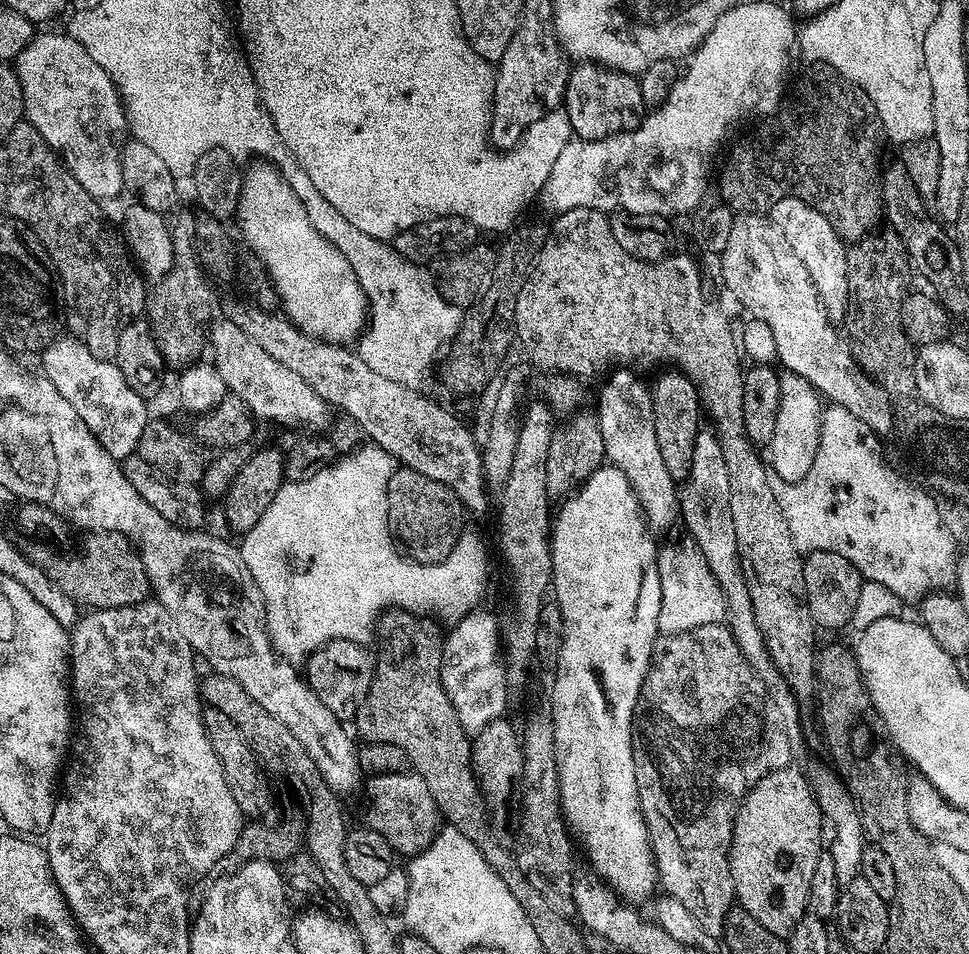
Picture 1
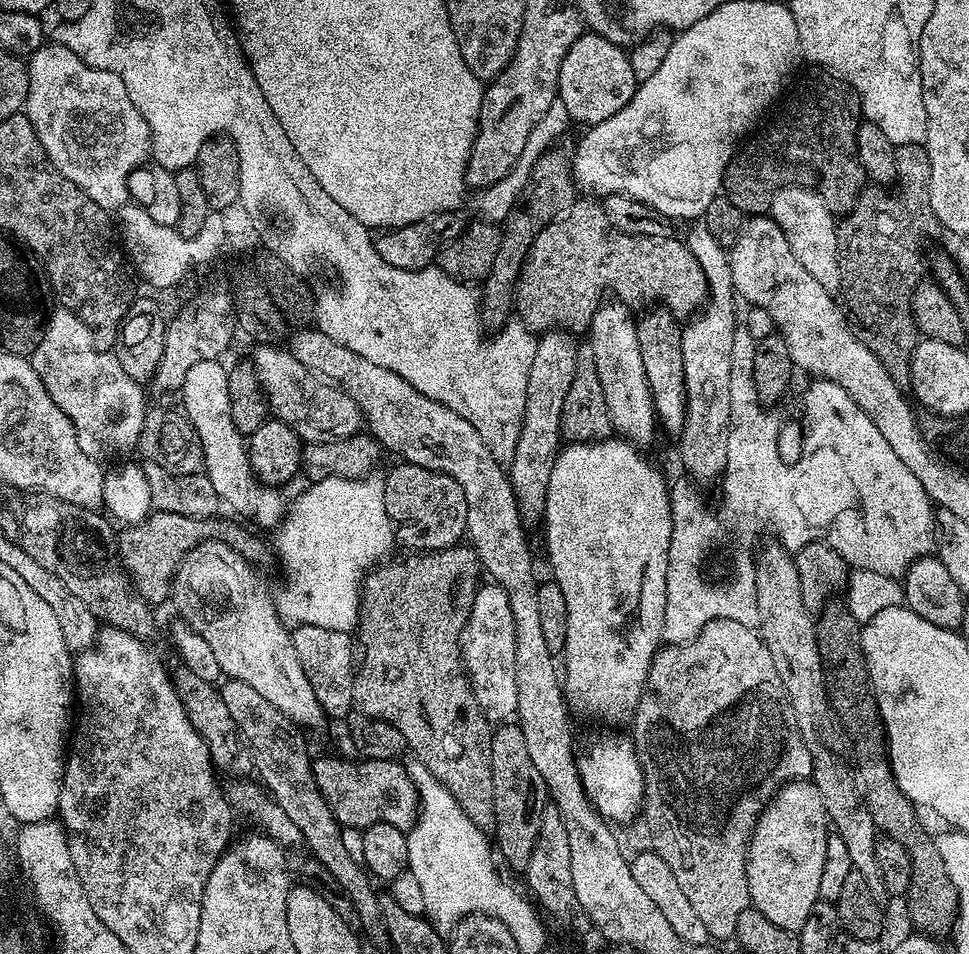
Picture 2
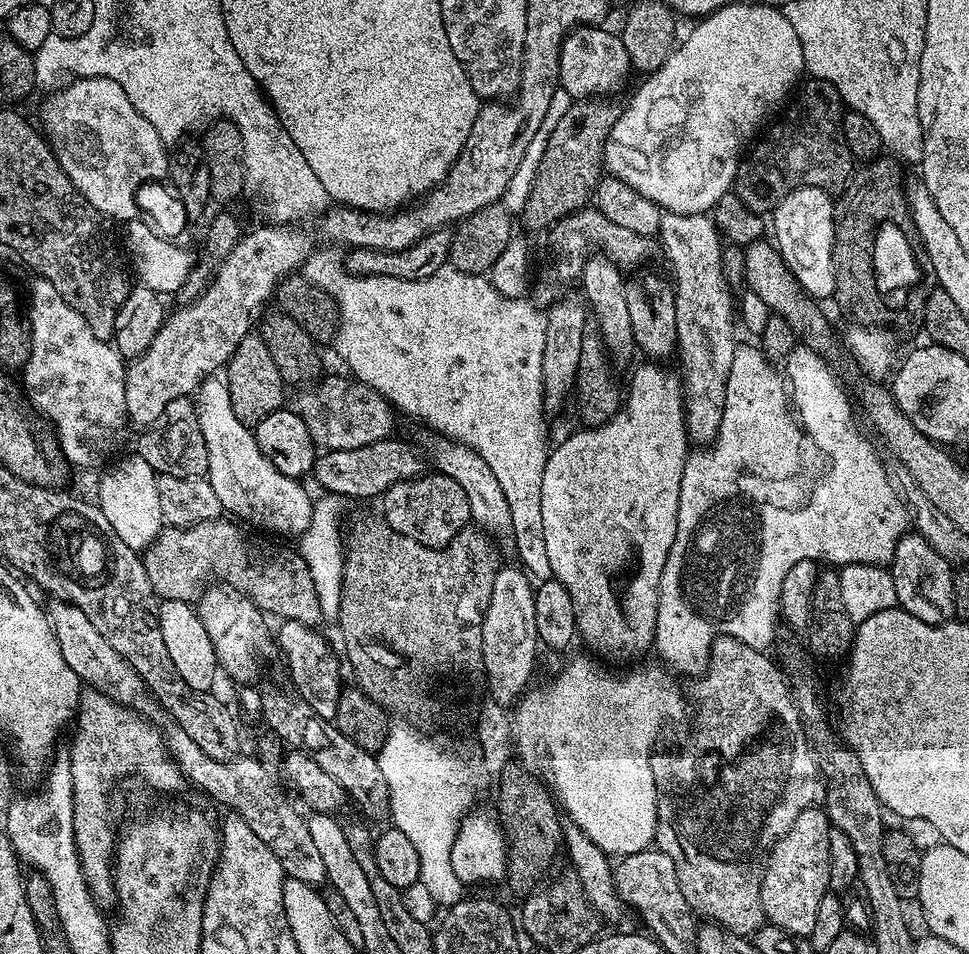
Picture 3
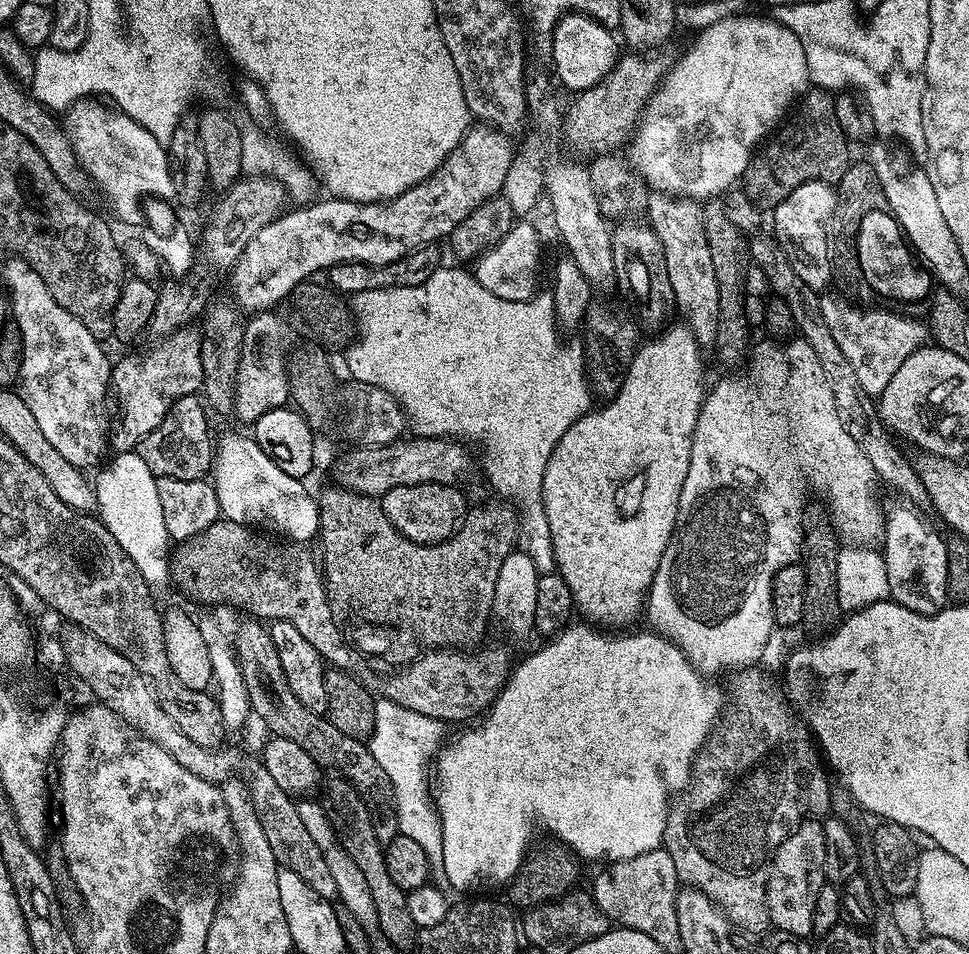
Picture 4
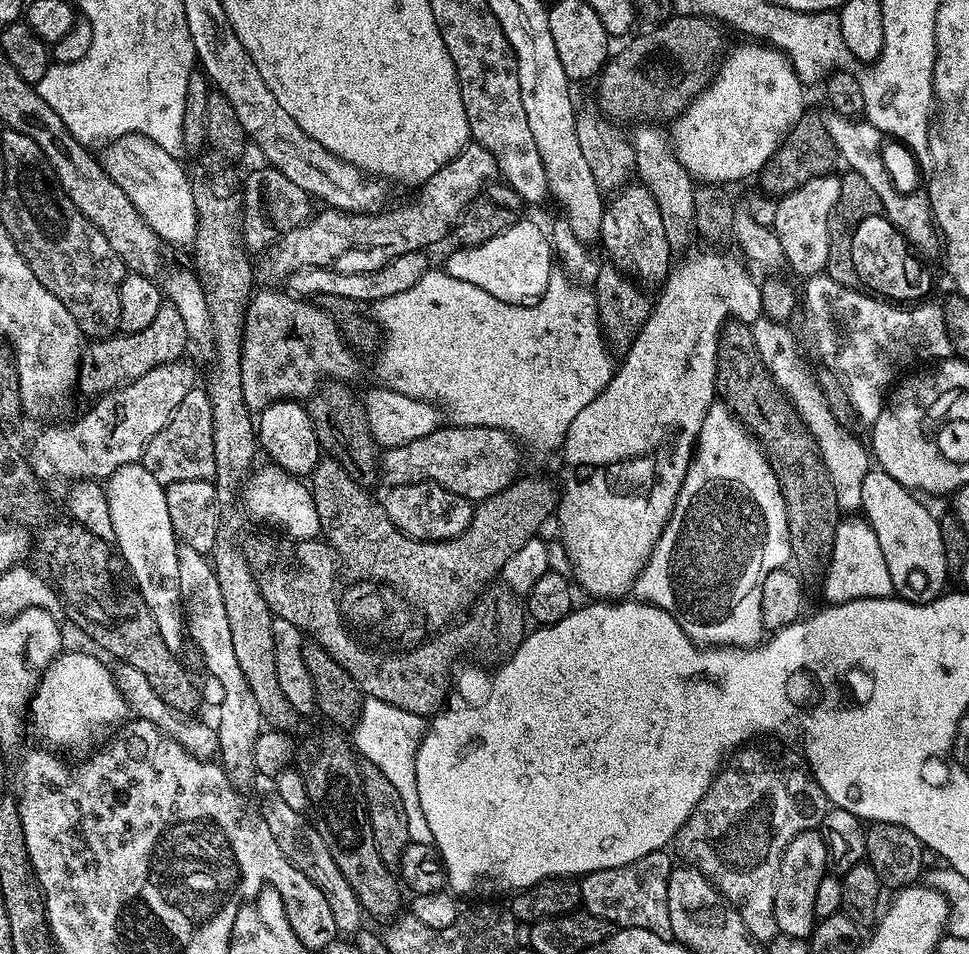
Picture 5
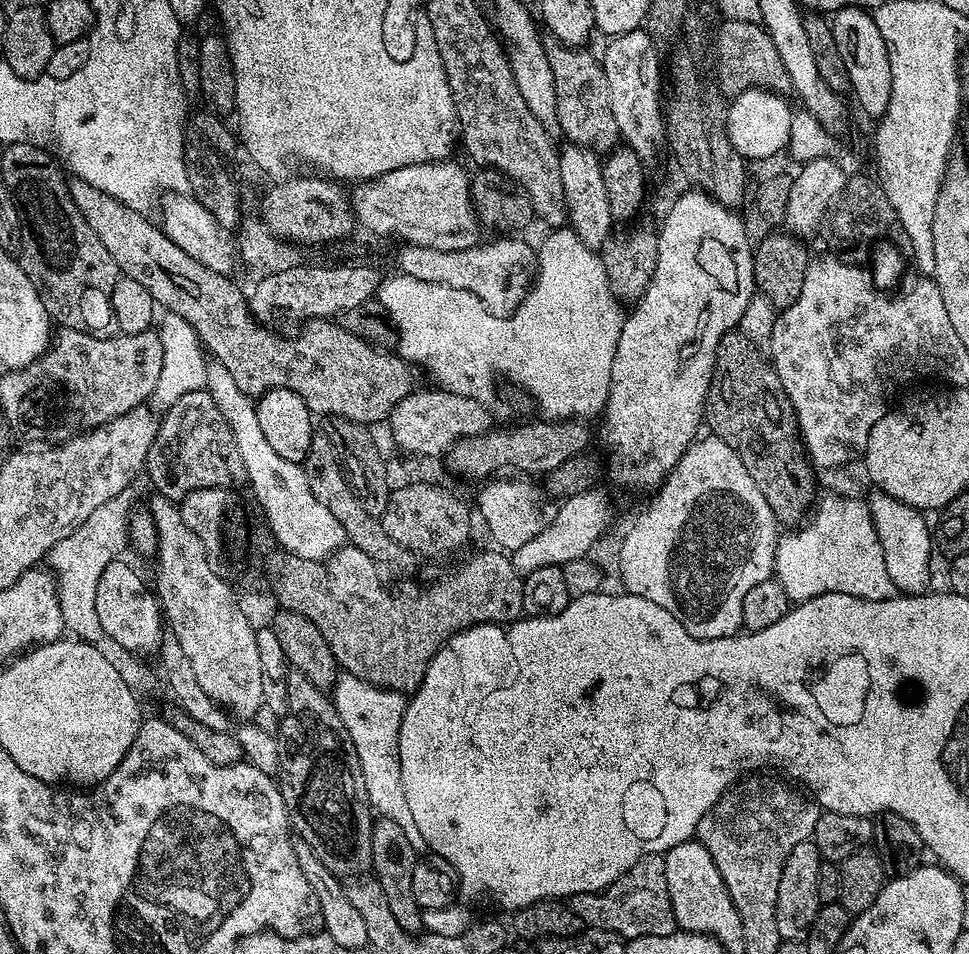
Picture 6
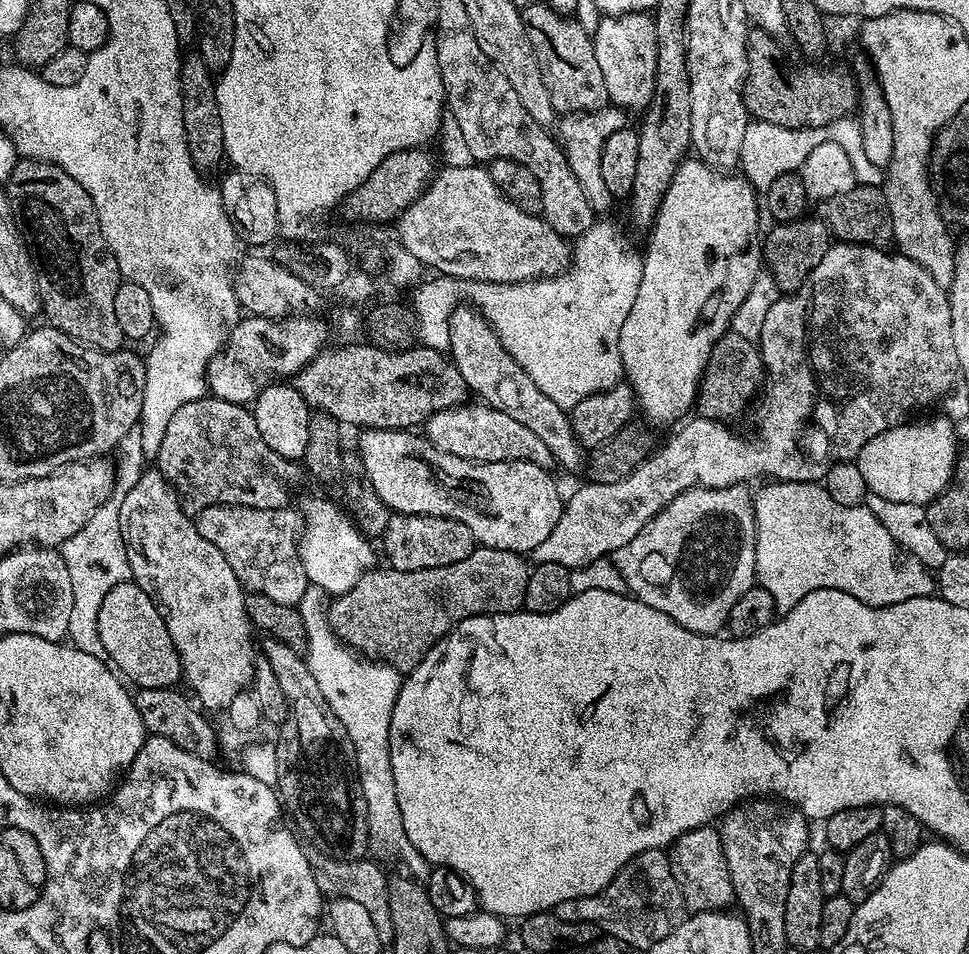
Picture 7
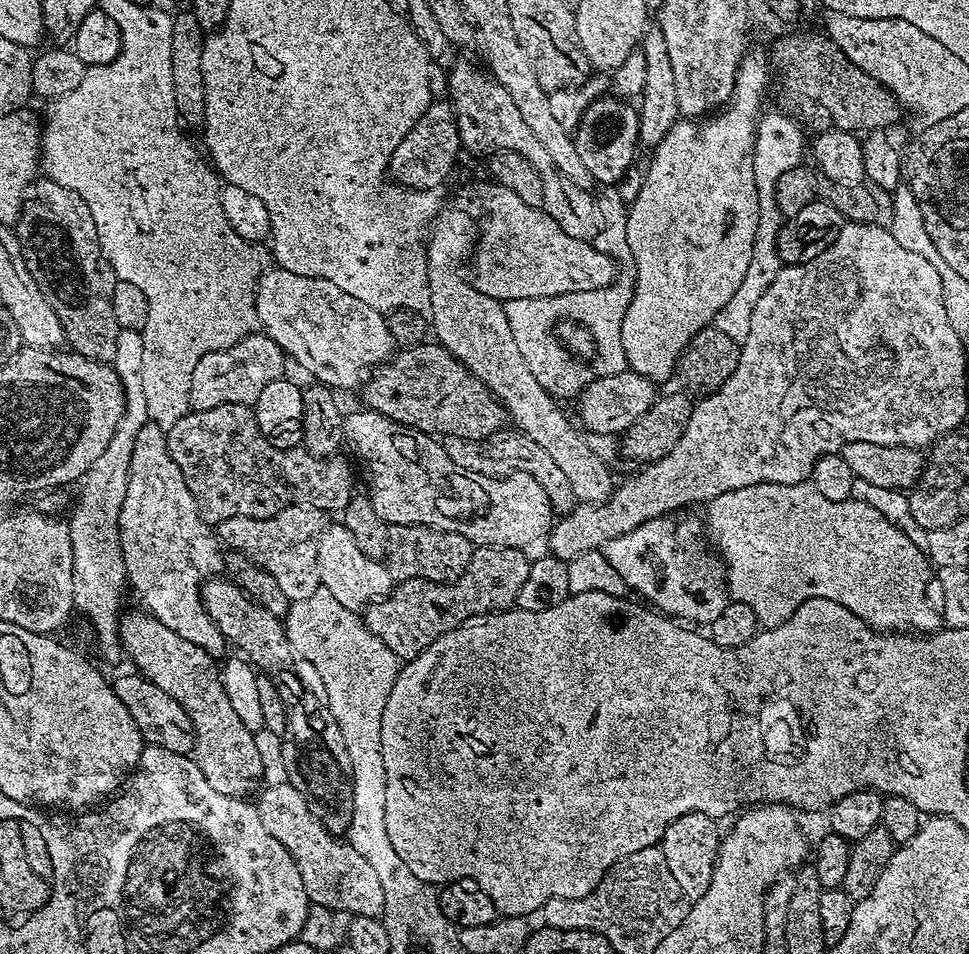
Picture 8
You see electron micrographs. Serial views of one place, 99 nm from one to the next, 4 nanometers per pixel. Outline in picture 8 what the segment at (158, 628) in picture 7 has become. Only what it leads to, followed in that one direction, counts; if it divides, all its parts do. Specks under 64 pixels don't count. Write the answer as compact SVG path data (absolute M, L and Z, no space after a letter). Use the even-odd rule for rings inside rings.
M139 610L140 612L128 611L121 617L118 634L120 636L120 647L123 655L130 658L137 673L144 676L154 686L169 694L174 698L186 714L190 716L191 725L195 730L195 746L192 757L202 774L206 777L206 782L218 794L226 794L227 797L247 797L255 786L256 782L263 777L262 760L258 754L255 744L255 733L250 732L244 723L240 721L235 713L226 692L223 690L222 681L218 677L215 659L201 647L194 646L189 639L181 638L174 630L164 626L151 616L151 613Z

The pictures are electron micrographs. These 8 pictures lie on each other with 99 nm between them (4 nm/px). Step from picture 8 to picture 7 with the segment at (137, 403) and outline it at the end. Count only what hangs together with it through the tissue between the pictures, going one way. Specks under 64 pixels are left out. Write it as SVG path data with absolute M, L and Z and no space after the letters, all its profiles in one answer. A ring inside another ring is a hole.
M138 430L128 432L114 456L116 484L112 487L112 493L84 523L83 532L66 538L58 548L66 562L66 570L70 570L70 586L74 586L74 610L70 610L70 626L66 629L66 636L73 645L82 646L86 654L105 655L101 635L98 634L98 612L106 594L116 584L127 581L132 574L126 558L126 546L122 542L120 511L122 498L130 494L130 486L134 486L134 482L138 482L138 478L146 471L144 463L146 457L142 450L142 434Z

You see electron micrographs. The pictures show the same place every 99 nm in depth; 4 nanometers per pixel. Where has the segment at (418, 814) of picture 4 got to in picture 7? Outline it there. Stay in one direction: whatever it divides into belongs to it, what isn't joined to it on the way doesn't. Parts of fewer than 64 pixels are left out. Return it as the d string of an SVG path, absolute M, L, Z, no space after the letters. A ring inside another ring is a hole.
M310 586L300 600L298 607L302 614L302 622L306 626L306 638L308 639L306 659L310 666L310 674L314 674L318 678L318 682L324 689L326 702L334 710L338 722L342 722L342 726L354 746L356 775L368 807L368 852L381 861L401 860L402 863L408 864L407 871L417 880L427 881L430 865L427 860L422 858L422 854L418 854L418 850L410 842L410 838L406 838L406 830L402 826L402 814L398 810L398 794L394 790L394 770L390 766L390 714L394 714L394 702L398 702L402 674L392 664L384 664L381 660L369 660L367 656L361 656L353 648L341 642L328 621L328 606L329 601L326 599L326 594L321 588L315 586Z

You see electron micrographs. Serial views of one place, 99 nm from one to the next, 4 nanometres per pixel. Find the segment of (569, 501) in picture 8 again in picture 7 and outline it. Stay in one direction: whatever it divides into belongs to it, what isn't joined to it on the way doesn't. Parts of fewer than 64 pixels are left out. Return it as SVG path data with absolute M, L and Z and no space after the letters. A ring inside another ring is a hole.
M465 402L438 410L423 425L423 435L435 448L446 454L454 454L458 458L476 460L479 464L486 462L502 462L503 460L529 460L538 466L551 469L554 461L546 442L538 438L522 422L510 418L510 414L502 414L502 410L494 410L483 402Z

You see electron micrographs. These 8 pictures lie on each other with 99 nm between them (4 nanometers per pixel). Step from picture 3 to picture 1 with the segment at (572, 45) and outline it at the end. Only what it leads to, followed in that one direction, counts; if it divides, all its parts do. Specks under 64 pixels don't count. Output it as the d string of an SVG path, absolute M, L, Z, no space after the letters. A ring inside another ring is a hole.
M587 62L573 67L568 73L562 110L570 118L573 133L581 140L604 140L607 136L633 131L641 123L645 108L640 81L635 75L614 72Z

